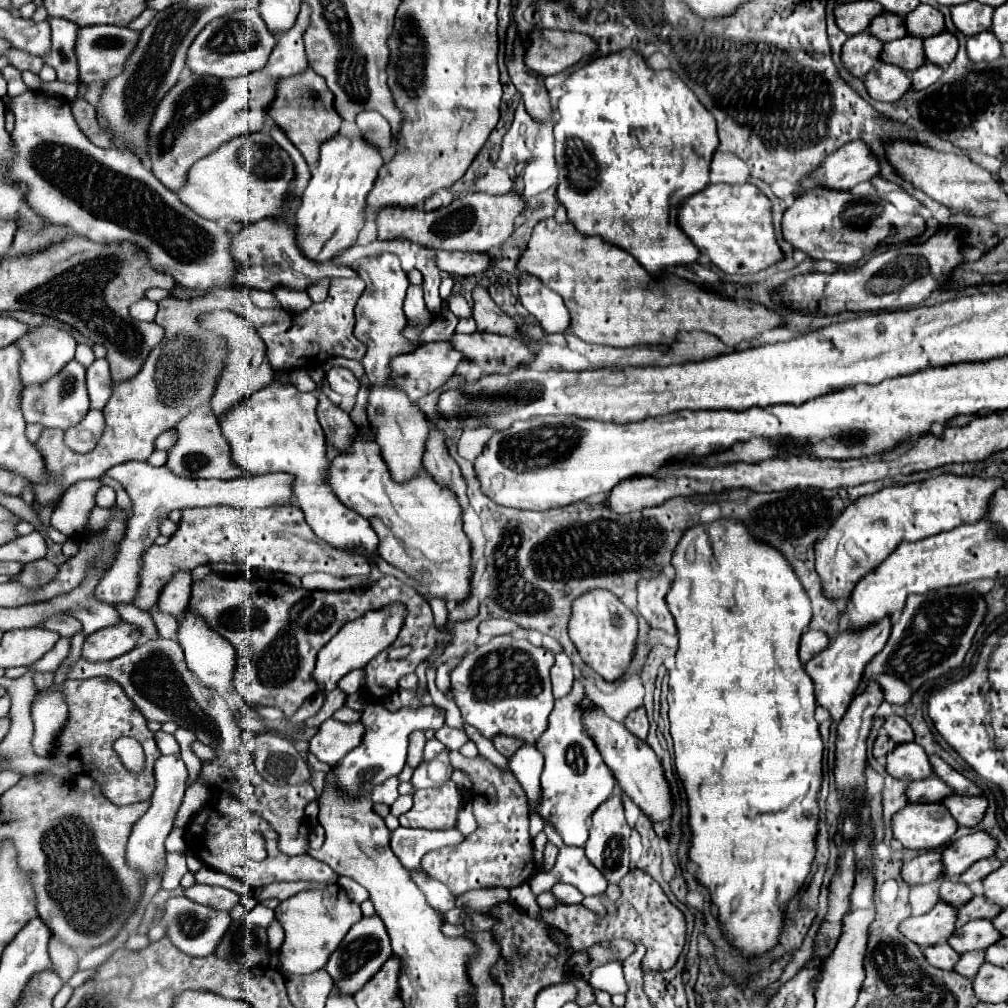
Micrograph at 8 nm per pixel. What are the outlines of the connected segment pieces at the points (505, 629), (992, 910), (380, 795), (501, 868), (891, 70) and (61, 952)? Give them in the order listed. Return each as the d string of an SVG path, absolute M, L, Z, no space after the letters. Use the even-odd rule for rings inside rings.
M489 618L489 620L483 620L479 624L479 634L481 636L501 636L501 634L513 634L517 632L517 624L511 622L511 620L495 620L495 618Z
M973 896L965 906L959 908L957 926L963 926L965 922L977 920L977 918L993 920L1001 910L1003 910L1001 906L993 906L993 902L989 902L985 896Z
M387 778L381 786L377 786L377 790L373 790L373 802L385 802L387 806L391 806L395 802L395 798L399 796L397 792L399 780L397 778Z
M451 752L449 758L453 768L465 770L473 782L473 814L479 828L459 846L447 846L425 854L421 860L423 870L433 874L433 878L443 878L443 884L457 896L471 888L513 888L525 884L535 874L535 858L533 840L529 838L527 796L523 788L511 772L499 772L483 756L465 758L459 752Z
M889 62L877 64L863 80L869 94L883 102L897 102L911 90L909 74L905 74L905 70L897 70L897 66L889 66Z
M49 940L49 956L51 956L53 964L57 966L57 974L61 976L61 980L67 982L75 972L77 952L71 950L69 946L61 944L59 940Z

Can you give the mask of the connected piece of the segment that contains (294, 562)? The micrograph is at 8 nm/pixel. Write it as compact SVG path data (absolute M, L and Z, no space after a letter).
M271 506L271 508L185 508L177 532L165 546L153 544L143 554L143 566L139 572L139 590L133 598L133 606L149 612L157 602L161 588L177 570L193 570L199 564L215 562L239 562L251 568L285 572L285 574L313 574L327 572L339 578L369 574L371 566L365 558L337 550L319 540L307 526L303 512L295 506Z

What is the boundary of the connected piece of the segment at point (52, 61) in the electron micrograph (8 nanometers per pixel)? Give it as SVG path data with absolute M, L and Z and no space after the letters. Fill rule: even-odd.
M49 18L51 24L51 50L43 62L57 72L57 80L79 84L79 70L75 58L77 26L63 18Z

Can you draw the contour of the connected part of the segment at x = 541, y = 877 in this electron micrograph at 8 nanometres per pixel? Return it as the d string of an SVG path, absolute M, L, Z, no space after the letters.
M559 846L559 856L555 866L549 872L537 874L529 886L533 894L541 894L547 888L551 888L555 882L565 882L575 886L583 896L595 896L601 894L607 888L605 876L601 870L597 870L589 858L585 858L583 848L573 848L573 846Z

